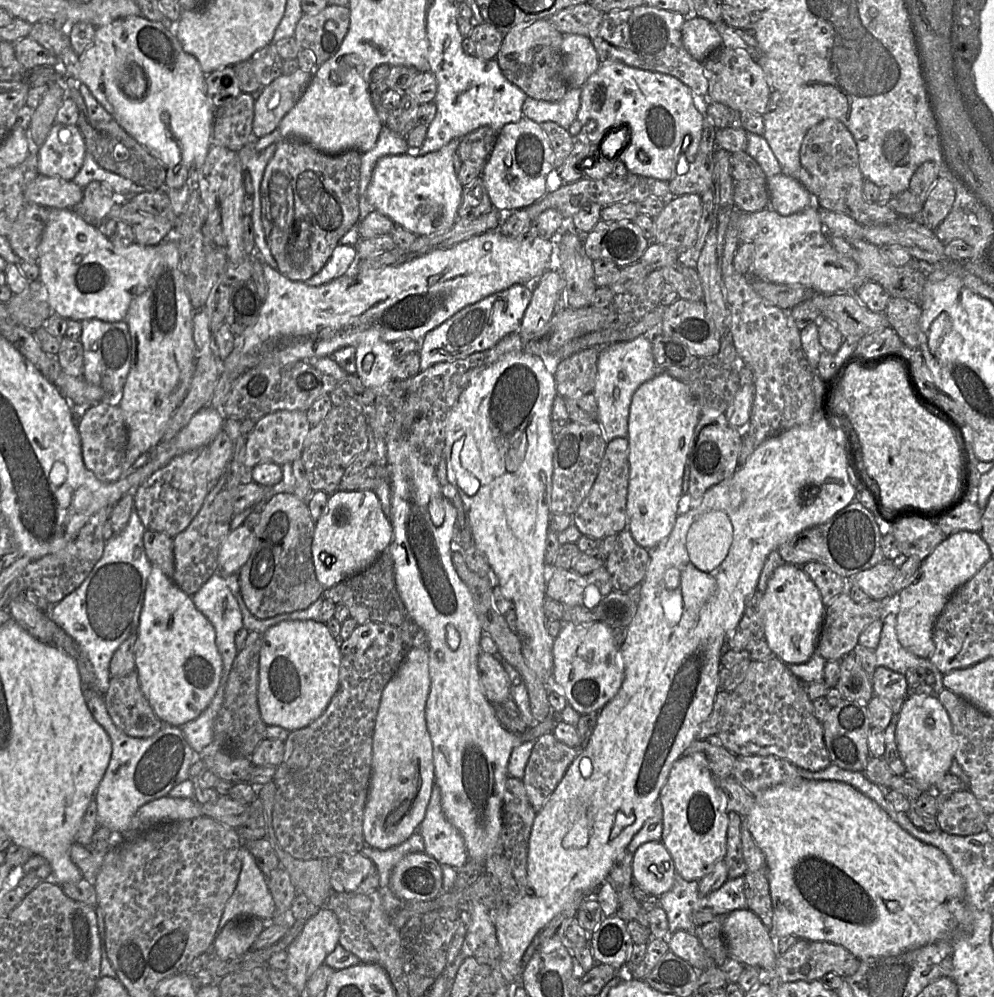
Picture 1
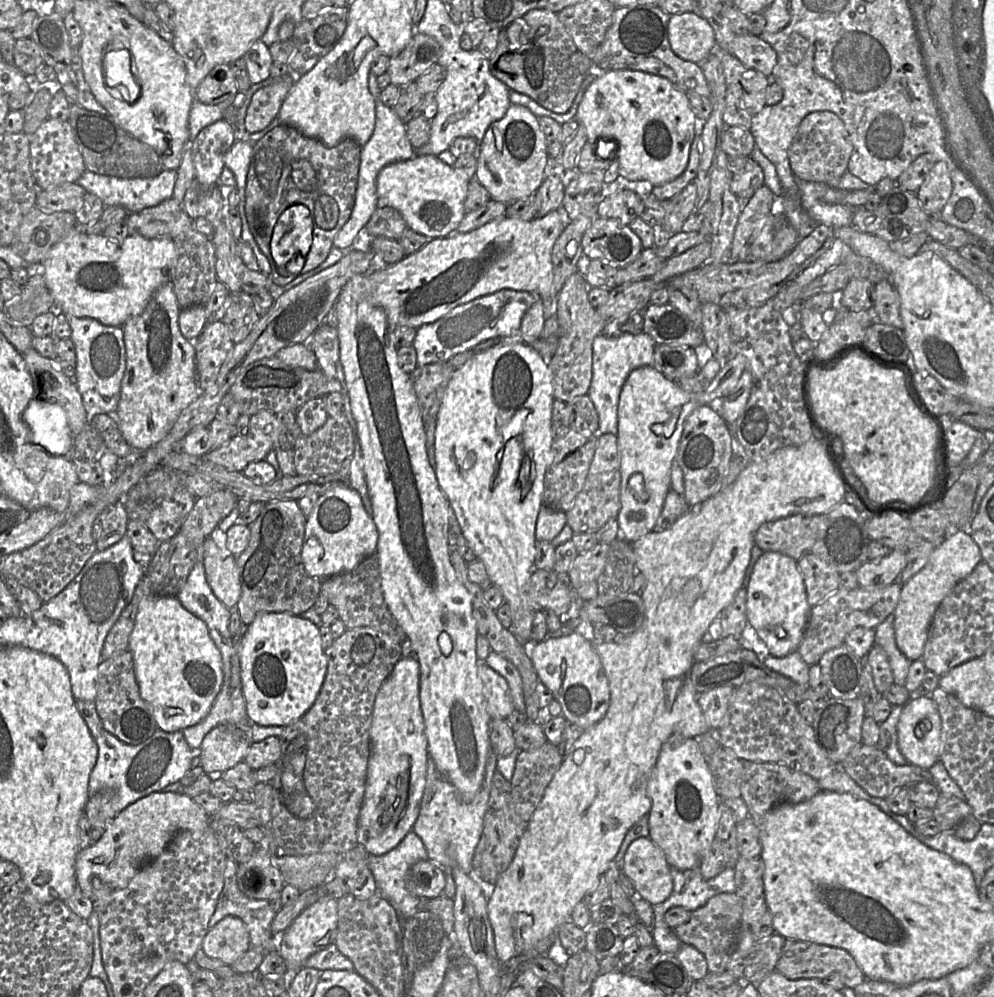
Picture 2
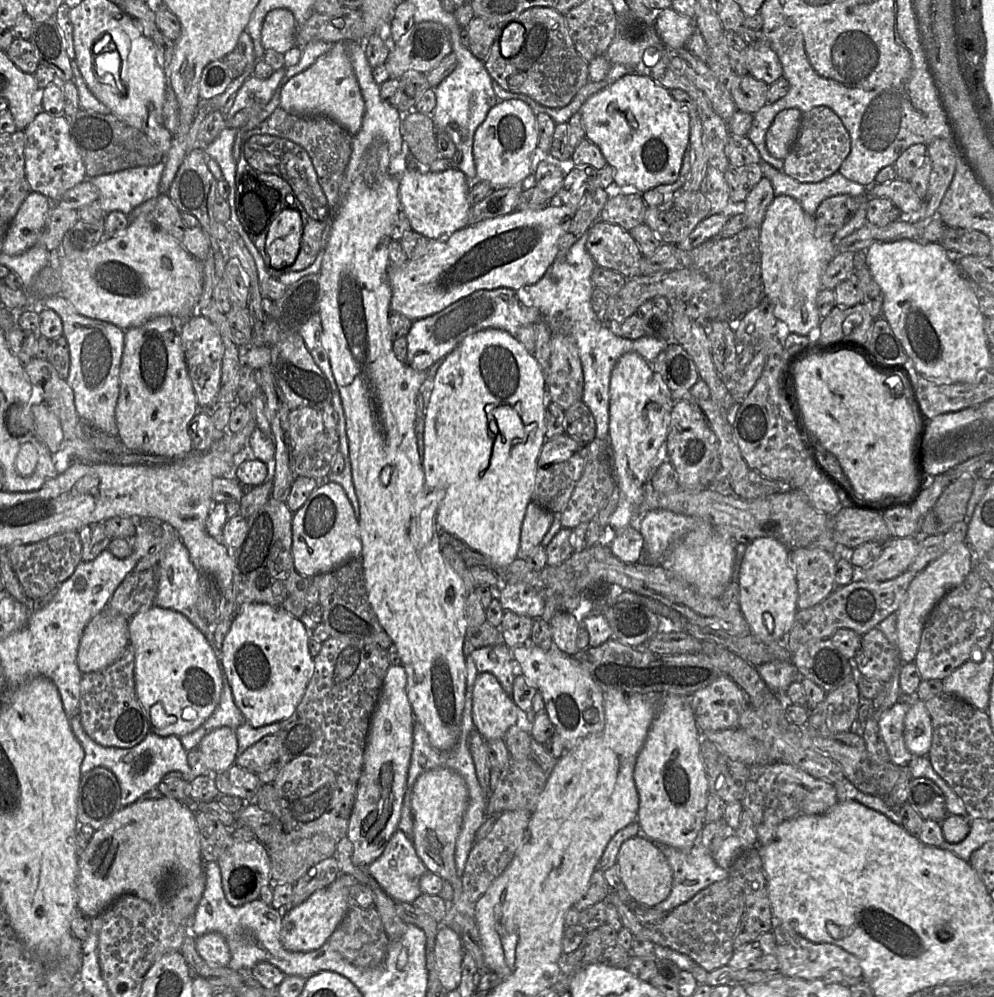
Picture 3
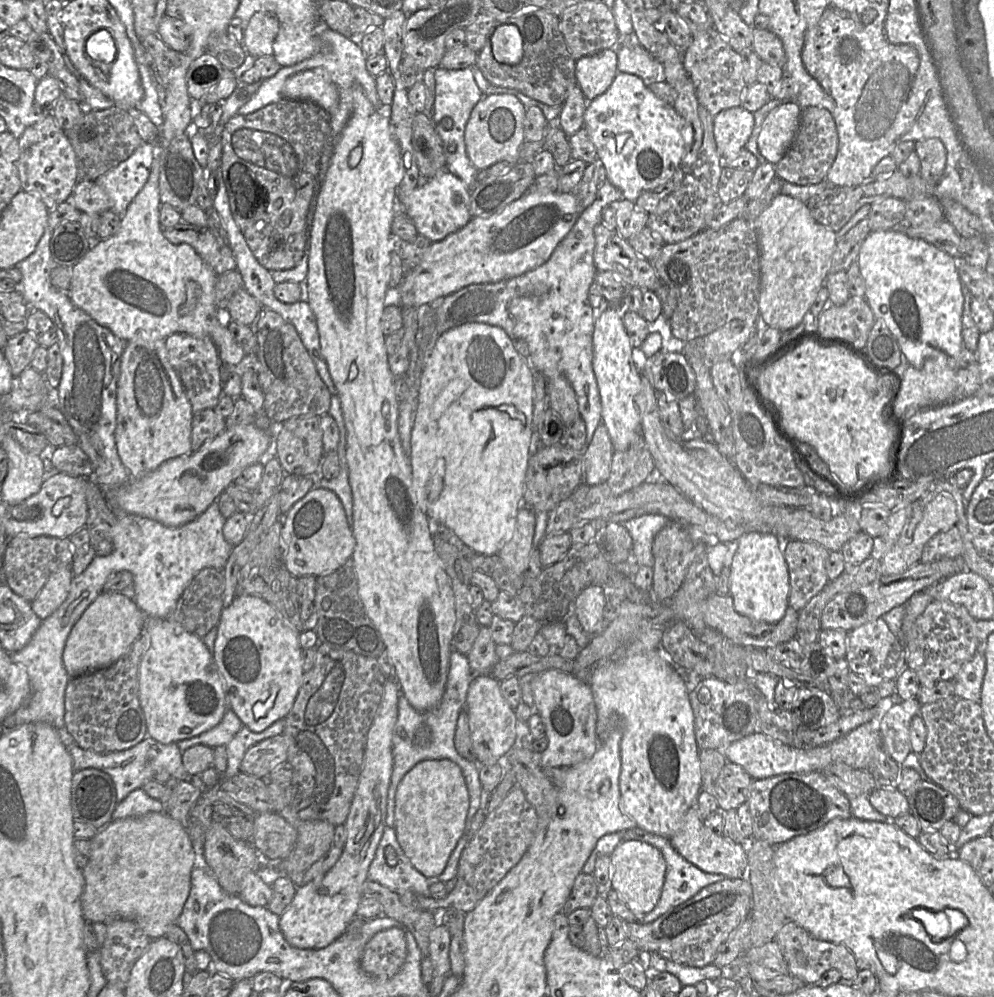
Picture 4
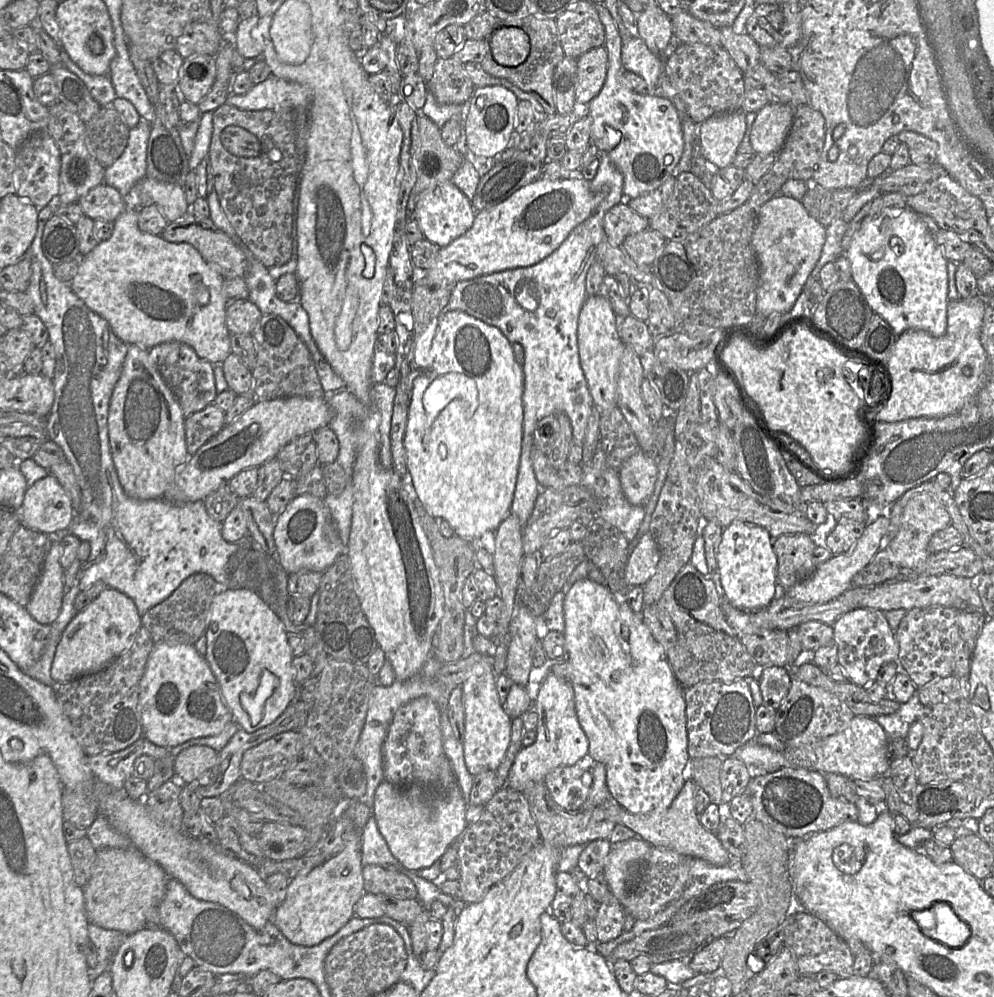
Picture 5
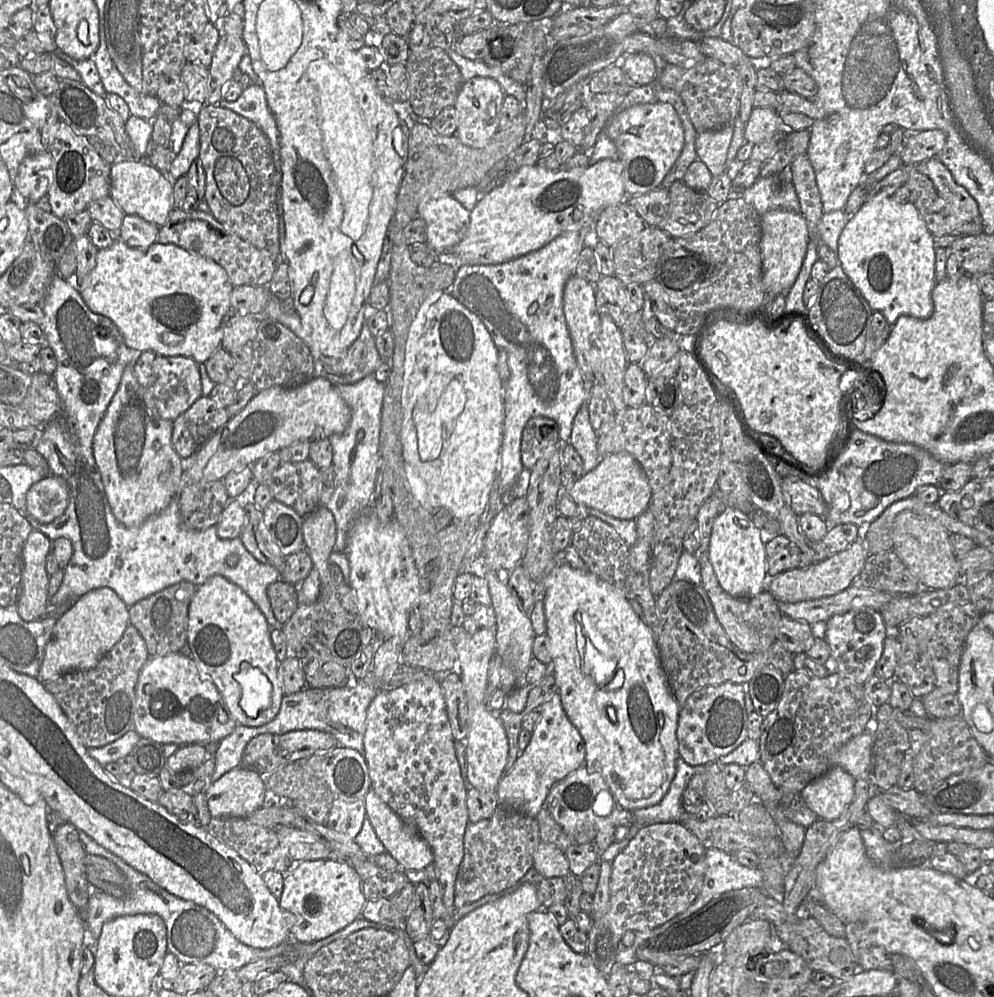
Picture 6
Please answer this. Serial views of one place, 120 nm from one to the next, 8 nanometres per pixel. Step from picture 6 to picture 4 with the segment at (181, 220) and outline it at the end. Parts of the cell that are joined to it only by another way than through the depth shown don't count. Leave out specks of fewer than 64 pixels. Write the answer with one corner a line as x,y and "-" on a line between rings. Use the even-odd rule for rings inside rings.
181,222
163,230
163,234
174,245
190,245
217,276
236,270
236,261
228,243
222,242
209,227

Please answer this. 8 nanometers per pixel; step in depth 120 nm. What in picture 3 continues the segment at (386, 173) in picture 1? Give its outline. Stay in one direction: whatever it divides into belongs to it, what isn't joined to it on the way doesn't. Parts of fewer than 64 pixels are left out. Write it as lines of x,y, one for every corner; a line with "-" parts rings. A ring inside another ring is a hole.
420,166
410,167
398,173
398,182
401,209
415,232
430,240
437,240
468,225
470,182
457,168
432,172

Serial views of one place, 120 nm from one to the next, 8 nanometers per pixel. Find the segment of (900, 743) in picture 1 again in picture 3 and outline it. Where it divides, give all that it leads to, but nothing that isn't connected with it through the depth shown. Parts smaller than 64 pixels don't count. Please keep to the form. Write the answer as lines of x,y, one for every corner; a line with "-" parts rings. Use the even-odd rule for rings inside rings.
917,699
904,719
904,742
914,756
927,756
932,743
932,723
925,701

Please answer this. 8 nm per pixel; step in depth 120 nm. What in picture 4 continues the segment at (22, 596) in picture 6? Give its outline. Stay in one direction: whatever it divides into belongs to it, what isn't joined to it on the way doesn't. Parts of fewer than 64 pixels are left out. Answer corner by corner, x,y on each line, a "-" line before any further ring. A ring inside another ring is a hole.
69,566
55,571
39,594
30,602
34,613
44,620
52,615
66,599
73,574

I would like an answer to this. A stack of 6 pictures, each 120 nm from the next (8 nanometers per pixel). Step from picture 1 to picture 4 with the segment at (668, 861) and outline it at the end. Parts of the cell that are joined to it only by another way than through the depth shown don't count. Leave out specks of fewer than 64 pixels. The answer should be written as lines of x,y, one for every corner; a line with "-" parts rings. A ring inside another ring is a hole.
637,840
622,841
610,856
611,883
629,909
641,920
658,903
663,888
666,862
654,846

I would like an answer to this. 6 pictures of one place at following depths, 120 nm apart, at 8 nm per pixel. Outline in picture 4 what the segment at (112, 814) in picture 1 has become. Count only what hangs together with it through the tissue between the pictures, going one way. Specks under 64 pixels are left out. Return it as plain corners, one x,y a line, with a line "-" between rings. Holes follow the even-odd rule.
64,728
59,729
59,735
71,756
73,770
95,768
109,774
115,785
118,802
125,799
131,791
141,788
147,780
153,779
154,774
161,770
166,770
172,778
179,781
186,781
194,786
195,783
198,786
204,785
198,775
192,775
184,768
182,752
176,743
162,744
147,735
139,743
126,750
95,752
81,748
71,735
66,734

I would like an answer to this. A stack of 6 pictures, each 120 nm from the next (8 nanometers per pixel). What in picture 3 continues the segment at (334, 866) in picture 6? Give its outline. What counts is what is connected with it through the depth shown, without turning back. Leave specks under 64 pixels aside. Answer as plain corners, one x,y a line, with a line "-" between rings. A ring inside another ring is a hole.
390,665
370,719
358,781
346,838
353,844
352,862
368,867
384,851
398,830
406,781
413,748
415,717
409,702
407,674
402,665
-
332,883
314,892
300,905
282,912
280,940
283,947
291,952
309,952
320,948
327,943
351,904
348,891

